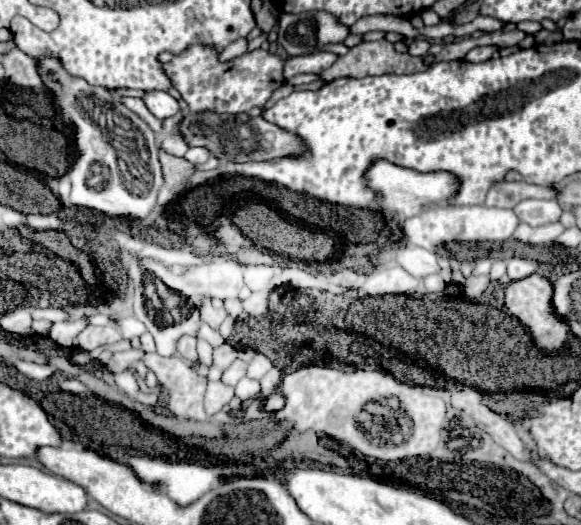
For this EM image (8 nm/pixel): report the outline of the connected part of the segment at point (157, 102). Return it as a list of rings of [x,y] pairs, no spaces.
[[[146,91],[142,101],[148,107],[148,111],[158,119],[166,119],[178,113],[178,101],[166,91]]]

